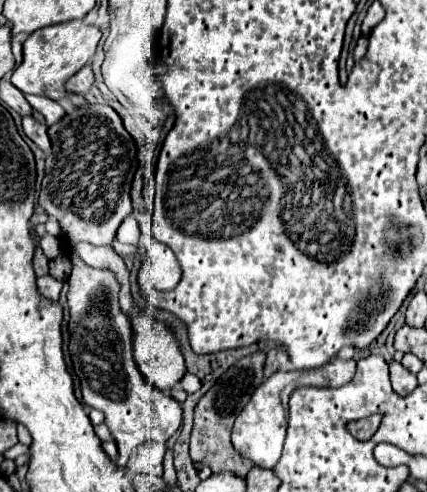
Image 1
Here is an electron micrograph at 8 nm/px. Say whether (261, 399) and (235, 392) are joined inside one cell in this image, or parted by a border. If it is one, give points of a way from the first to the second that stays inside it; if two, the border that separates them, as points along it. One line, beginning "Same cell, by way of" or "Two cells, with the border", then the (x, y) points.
Two cells, with the border (255, 466), (252, 461), (243, 458), (234, 449), (231, 442), (231, 432), (236, 417), (248, 404), (252, 393), (263, 383), (265, 377)

